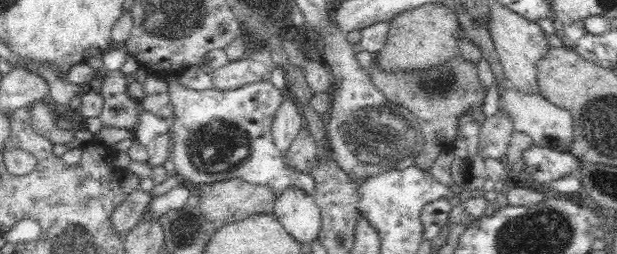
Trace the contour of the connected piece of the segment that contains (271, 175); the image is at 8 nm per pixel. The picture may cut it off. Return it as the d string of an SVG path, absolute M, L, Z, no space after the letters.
M172 72L162 78L167 83L167 94L174 108L174 121L170 124L174 136L173 160L182 182L197 187L200 184L241 178L250 184L263 184L273 188L276 197L288 186L297 186L308 194L315 191L315 180L312 177L286 167L271 135L274 118L284 102L284 90L282 92L270 80L258 80L228 90L214 86L208 90L192 90L179 82L179 76L180 73Z

